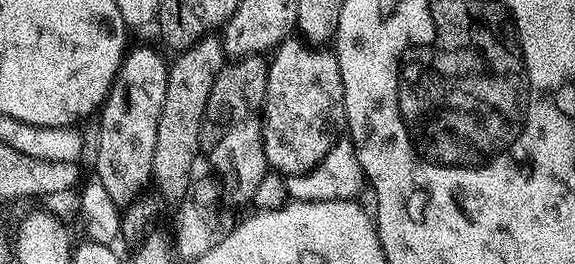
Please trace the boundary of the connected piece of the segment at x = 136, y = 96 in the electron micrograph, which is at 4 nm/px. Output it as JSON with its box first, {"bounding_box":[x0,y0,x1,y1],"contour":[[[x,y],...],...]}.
{"bounding_box":[95,49,169,207],"contour":[[[134,49],[127,52],[124,62],[116,72],[108,98],[98,110],[100,135],[95,138],[97,145],[95,176],[106,187],[110,199],[119,207],[125,207],[145,192],[144,184],[149,184],[154,163],[154,143],[158,139],[158,115],[162,115],[162,102],[166,99],[169,62],[152,49]]]}

